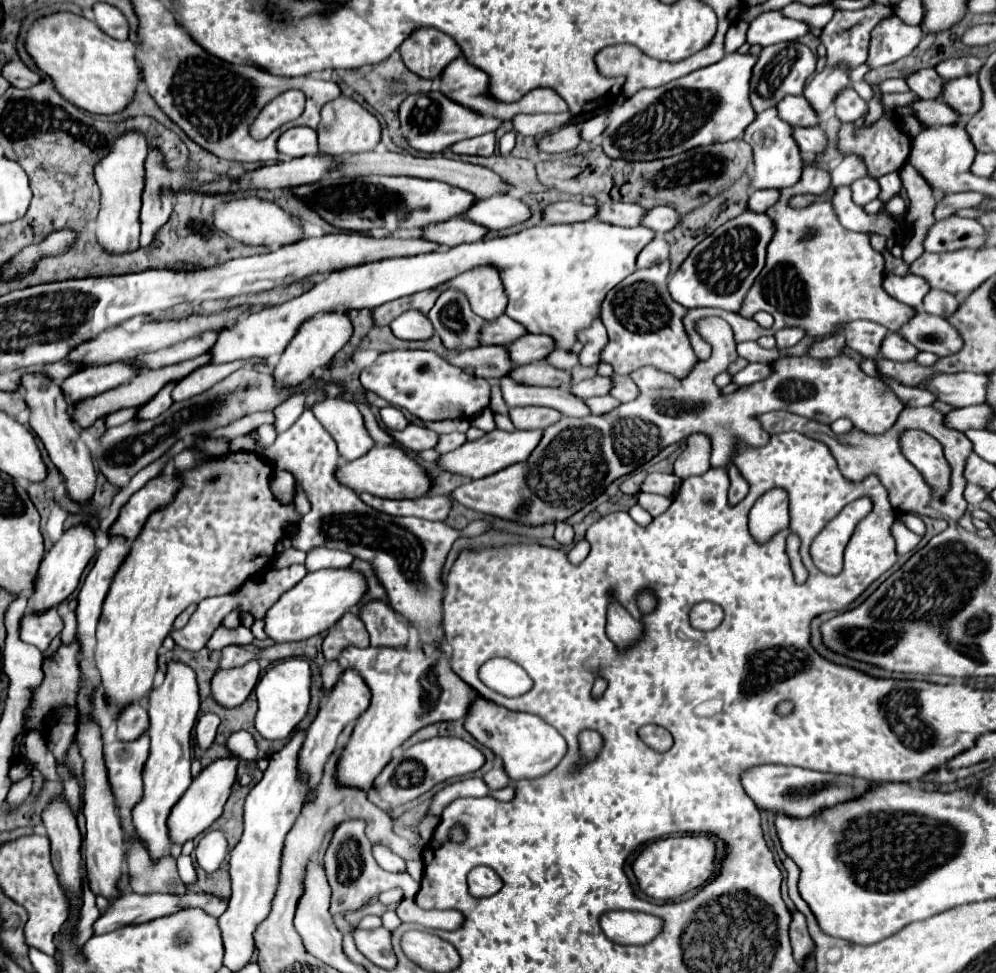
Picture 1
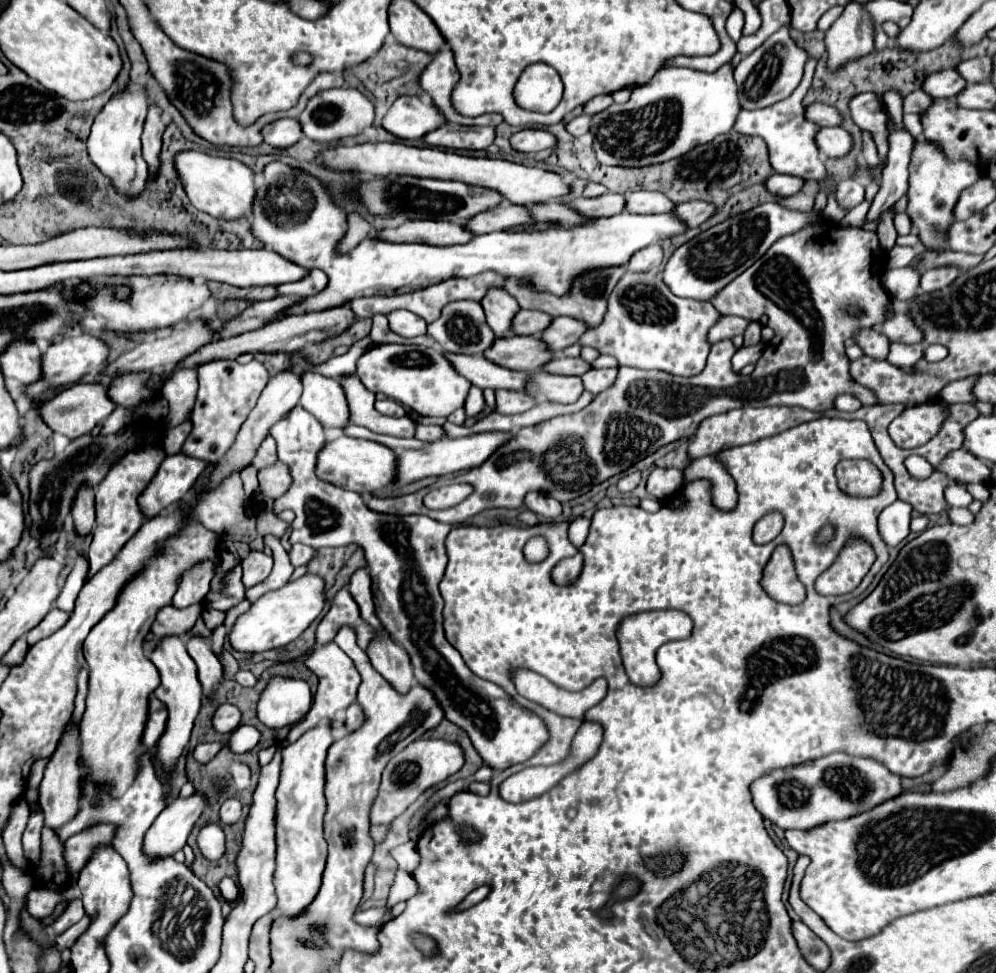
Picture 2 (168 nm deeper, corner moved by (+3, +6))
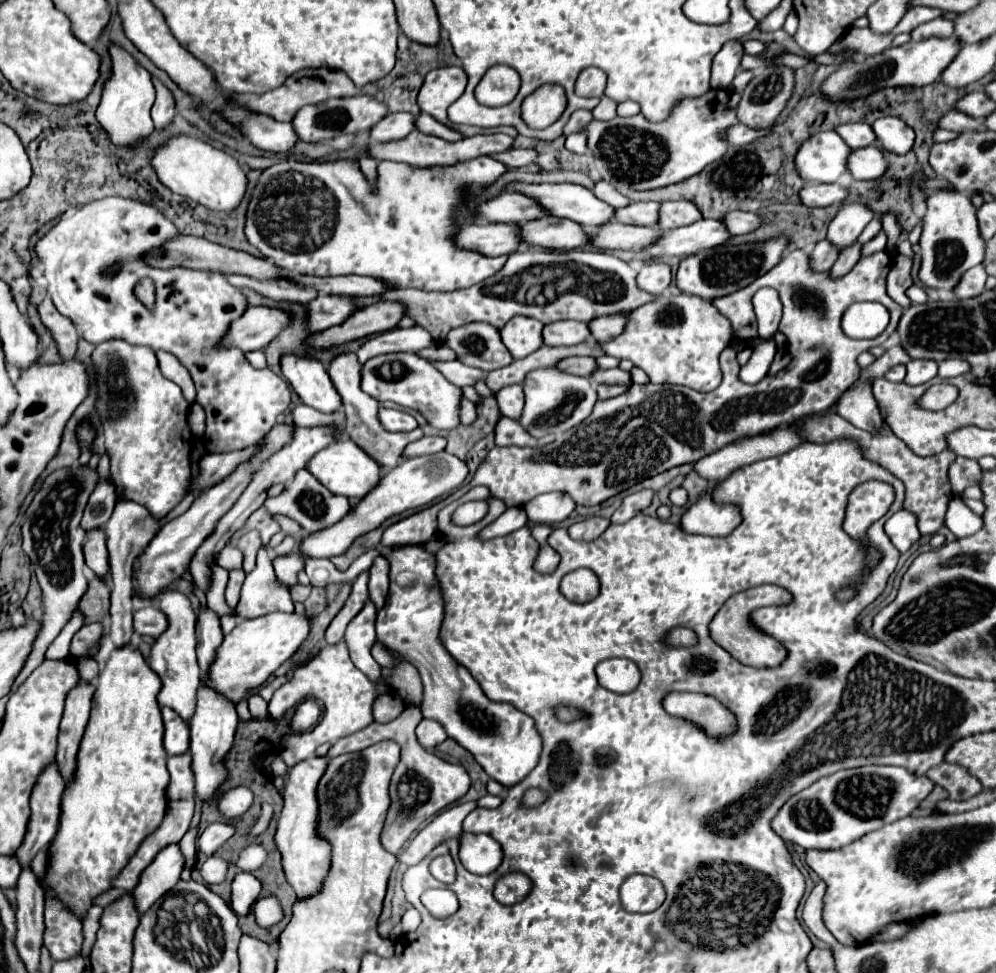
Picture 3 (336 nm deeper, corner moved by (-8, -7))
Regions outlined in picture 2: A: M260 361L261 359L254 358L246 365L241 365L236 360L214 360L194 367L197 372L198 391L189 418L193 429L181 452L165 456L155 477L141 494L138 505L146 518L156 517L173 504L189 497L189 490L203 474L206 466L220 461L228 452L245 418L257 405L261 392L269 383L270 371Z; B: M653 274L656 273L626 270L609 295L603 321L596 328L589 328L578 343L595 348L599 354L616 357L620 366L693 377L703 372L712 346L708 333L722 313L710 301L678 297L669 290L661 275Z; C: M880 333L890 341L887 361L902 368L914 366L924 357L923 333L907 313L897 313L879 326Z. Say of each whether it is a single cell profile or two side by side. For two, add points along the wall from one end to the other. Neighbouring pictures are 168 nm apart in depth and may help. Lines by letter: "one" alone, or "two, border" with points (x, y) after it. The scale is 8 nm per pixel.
A: two, border (181, 452), (200, 458), (207, 464)
B: one
C: two, border (921, 342), (892, 342), (890, 344)

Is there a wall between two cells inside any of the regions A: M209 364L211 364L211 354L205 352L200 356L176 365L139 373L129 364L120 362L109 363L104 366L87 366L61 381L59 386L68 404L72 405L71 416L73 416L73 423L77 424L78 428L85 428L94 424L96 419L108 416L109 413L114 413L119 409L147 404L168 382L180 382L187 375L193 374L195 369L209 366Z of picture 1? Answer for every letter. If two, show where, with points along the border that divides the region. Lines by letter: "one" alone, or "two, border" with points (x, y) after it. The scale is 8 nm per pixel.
A: two, border (137, 374), (122, 384), (89, 398), (81, 399), (72, 405)

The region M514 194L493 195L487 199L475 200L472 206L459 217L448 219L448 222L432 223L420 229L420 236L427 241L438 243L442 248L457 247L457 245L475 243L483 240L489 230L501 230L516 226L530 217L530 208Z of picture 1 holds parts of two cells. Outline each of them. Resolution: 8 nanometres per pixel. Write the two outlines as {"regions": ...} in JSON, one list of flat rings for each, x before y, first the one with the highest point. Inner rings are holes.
{"regions":[[[493,195,487,199,475,200,459,218,487,227,488,230,516,226,529,219,531,212,523,201,513,195]],[[455,217,448,219,448,222,432,223,423,227,419,237,438,243,442,248,450,248,483,240,486,233,489,233,487,227]]]}

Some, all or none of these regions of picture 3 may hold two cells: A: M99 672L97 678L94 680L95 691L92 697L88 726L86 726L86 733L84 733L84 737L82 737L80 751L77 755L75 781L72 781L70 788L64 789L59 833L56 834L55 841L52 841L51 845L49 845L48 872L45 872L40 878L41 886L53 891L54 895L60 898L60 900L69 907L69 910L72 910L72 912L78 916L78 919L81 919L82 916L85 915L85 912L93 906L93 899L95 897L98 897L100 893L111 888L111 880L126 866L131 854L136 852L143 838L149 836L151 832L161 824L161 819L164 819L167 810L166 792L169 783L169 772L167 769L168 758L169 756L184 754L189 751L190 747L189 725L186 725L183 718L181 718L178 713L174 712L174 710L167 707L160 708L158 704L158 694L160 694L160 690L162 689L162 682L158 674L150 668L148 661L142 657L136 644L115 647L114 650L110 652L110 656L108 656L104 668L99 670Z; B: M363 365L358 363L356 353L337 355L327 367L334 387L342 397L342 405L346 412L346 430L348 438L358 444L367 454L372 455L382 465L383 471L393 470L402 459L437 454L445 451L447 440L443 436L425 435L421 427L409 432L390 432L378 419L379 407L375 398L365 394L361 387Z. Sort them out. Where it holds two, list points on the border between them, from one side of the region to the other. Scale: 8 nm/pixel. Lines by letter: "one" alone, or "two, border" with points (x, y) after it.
A: two, border (161, 709), (160, 715), (164, 729), (162, 747), (168, 757)
B: two, border (425, 435), (412, 441), (403, 450), (402, 458)

